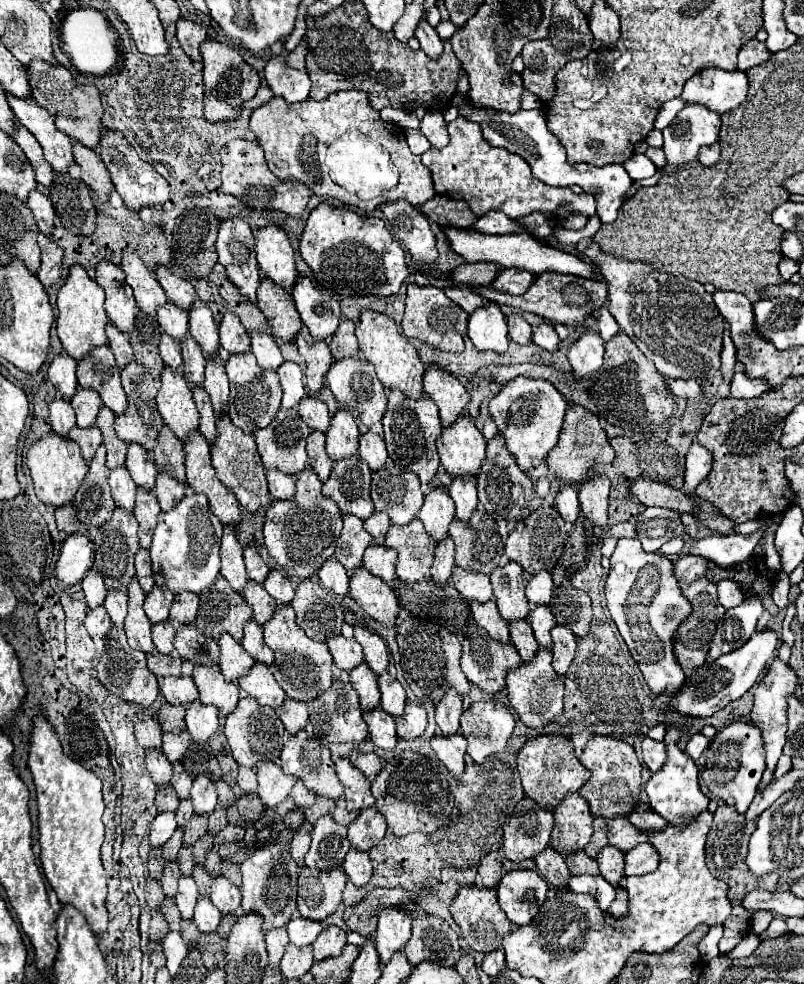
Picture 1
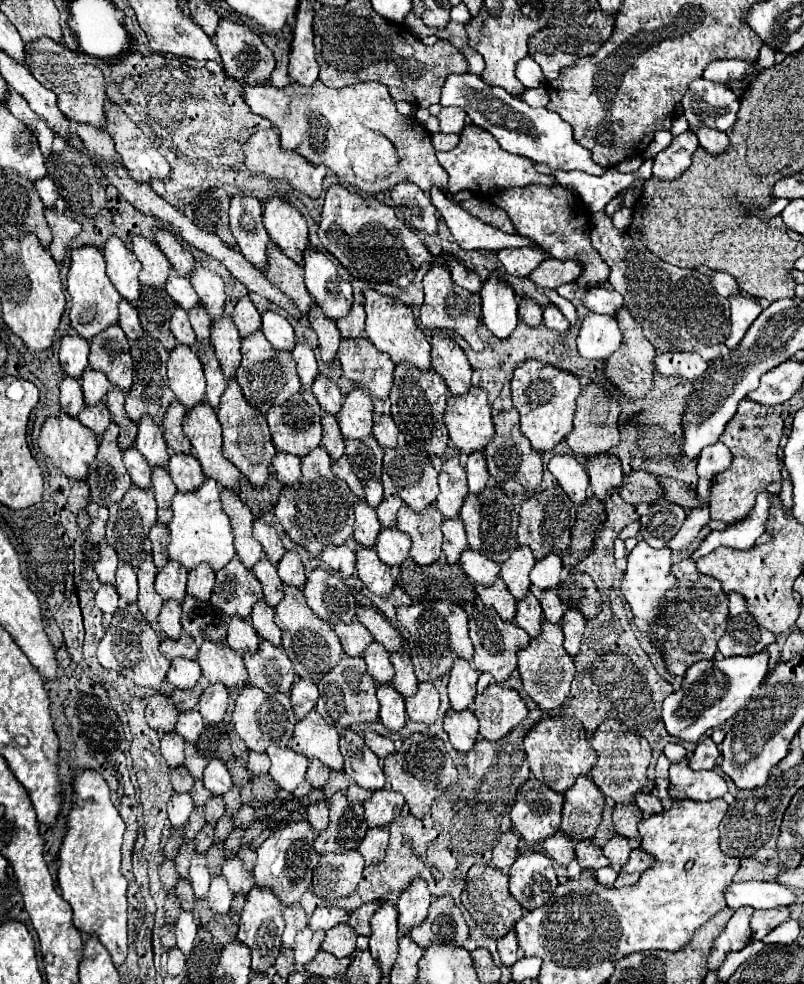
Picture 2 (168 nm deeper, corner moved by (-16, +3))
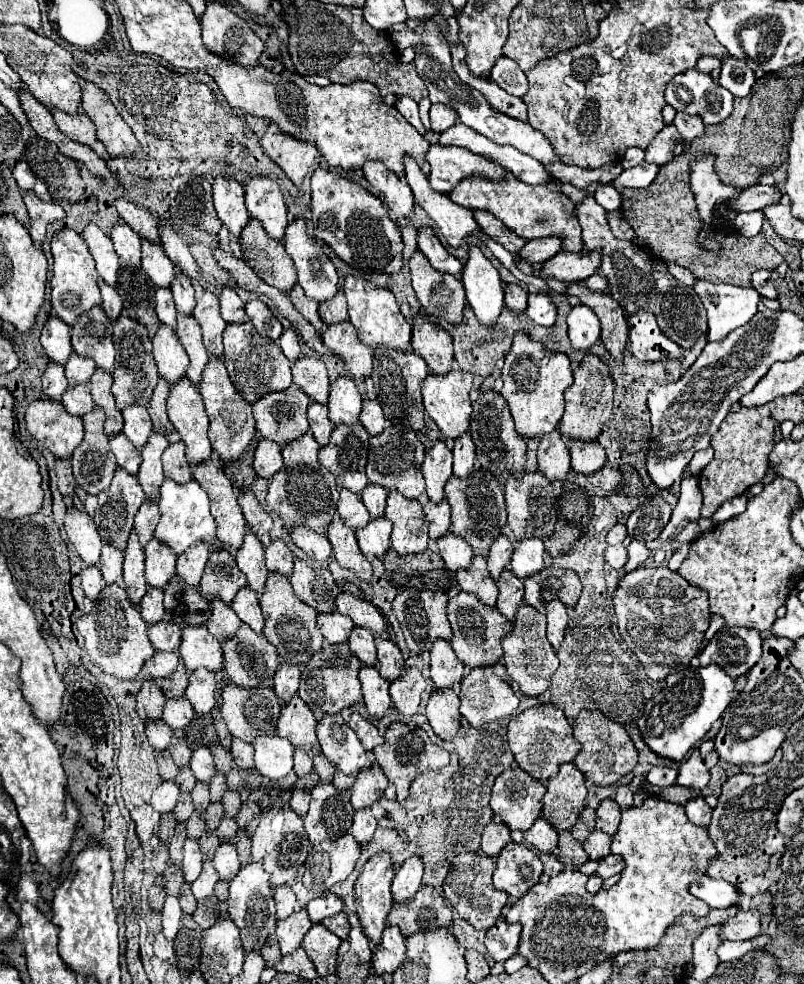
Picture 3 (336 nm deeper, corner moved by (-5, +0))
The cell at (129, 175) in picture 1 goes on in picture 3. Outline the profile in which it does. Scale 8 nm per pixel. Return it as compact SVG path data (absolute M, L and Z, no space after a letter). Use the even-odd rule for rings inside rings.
M81 81L81 107L97 127L97 137L109 151L109 155L135 155L139 143L129 125L121 119L111 99L91 81Z

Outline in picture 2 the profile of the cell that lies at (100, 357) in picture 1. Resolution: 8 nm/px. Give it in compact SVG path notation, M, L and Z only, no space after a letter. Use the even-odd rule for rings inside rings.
M116 324L106 328L90 342L90 368L96 372L108 374L112 386L122 392L130 392L132 388L132 358L130 344Z

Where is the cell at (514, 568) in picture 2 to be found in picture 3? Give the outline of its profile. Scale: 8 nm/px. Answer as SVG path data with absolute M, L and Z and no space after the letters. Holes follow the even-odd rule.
M499 535L493 541L493 545L489 547L489 557L487 557L487 569L489 569L493 579L499 579L501 571L509 567L511 553L513 553L513 545L511 545L509 537L507 535Z

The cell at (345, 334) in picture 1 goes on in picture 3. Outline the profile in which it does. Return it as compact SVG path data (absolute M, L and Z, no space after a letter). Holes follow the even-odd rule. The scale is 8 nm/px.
M341 289L333 299L329 299L329 303L319 303L319 315L327 325L341 323L347 319L347 301Z

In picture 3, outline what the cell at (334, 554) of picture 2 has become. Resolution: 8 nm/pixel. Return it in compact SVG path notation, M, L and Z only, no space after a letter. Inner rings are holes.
M295 525L291 527L291 539L295 541L297 547L301 547L309 557L317 561L325 561L331 557L331 543L325 535L311 531L305 525Z

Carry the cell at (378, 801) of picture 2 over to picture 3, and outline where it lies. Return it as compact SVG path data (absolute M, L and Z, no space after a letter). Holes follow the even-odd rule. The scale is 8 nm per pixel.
M373 763L371 769L361 771L357 775L355 783L351 785L351 805L355 809L373 805L375 801L379 801L383 797L387 783L389 781L385 779L385 773L381 773L381 767L375 767L375 763Z

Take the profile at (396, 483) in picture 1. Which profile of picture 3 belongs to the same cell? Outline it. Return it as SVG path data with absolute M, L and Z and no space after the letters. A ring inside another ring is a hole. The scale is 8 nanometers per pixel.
M387 425L385 431L371 437L365 471L371 483L381 485L387 491L397 489L401 495L409 499L417 499L421 493L425 493L425 481L421 475L423 455L425 455L425 445L421 443L417 431L411 431L411 427L405 427L405 425L401 427Z

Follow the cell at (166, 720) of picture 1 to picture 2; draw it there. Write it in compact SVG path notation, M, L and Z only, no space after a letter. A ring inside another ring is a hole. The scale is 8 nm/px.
M202 678L200 682L204 684L198 684L194 690L174 690L172 694L172 700L174 700L174 706L178 712L188 712L188 710L194 710L198 700L200 700L200 694L202 694L202 688L208 686L206 678Z

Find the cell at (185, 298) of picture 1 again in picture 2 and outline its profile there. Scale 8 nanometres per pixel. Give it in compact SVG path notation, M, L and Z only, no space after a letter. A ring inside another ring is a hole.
M156 230L156 244L160 246L160 250L164 252L164 256L168 258L168 262L172 264L172 268L180 274L180 276L190 276L192 268L196 266L196 260L192 256L192 252L188 252L182 242L178 240L178 236L174 236L168 230Z

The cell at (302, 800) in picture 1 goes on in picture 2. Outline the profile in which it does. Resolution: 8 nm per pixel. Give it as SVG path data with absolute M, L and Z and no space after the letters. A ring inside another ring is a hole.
M318 760L310 762L310 768L306 772L306 782L310 782L312 788L324 788L328 782L330 770L326 766L322 766Z

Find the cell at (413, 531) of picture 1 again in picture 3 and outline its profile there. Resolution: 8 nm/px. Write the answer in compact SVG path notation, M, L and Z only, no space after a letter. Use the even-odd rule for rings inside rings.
M389 491L385 517L393 523L391 543L399 555L427 549L427 519L417 499L405 499L401 493Z

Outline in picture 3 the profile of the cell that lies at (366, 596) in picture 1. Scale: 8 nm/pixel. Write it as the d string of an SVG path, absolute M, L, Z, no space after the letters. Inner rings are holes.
M335 517L327 527L327 537L333 547L333 557L339 561L341 567L351 569L359 579L371 581L373 569L369 559L361 553L355 531L343 523L341 517Z

